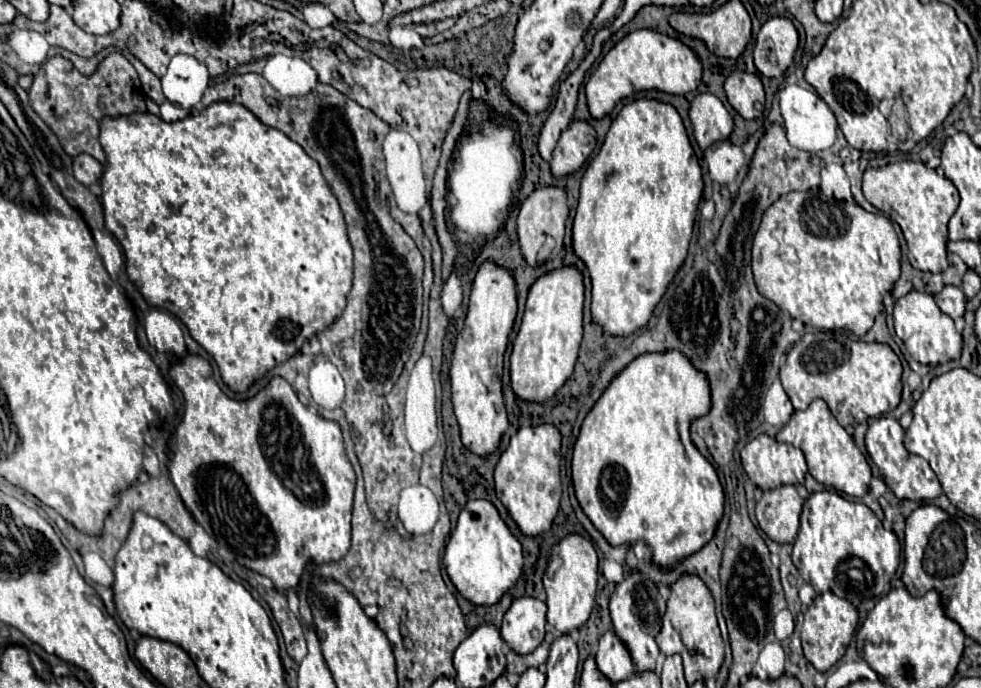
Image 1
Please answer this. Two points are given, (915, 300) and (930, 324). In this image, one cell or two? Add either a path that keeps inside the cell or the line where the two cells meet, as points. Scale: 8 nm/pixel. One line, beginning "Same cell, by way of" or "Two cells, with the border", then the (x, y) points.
Same cell, by way of (919, 314)

